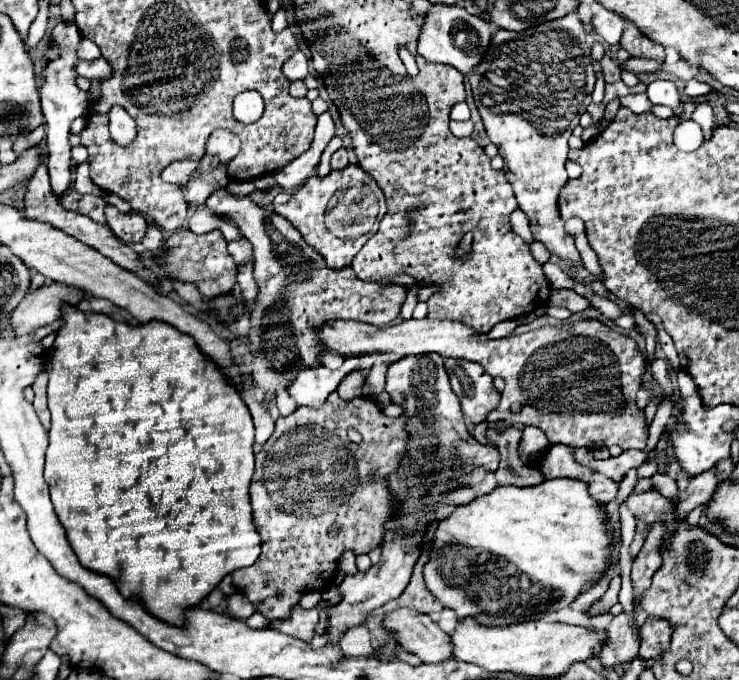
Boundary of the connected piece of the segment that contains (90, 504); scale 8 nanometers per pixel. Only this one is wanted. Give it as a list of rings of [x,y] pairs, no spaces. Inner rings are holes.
[[[64,305],[62,319],[64,325],[58,331],[54,351],[46,365],[46,371],[50,375],[48,407],[52,413],[52,427],[44,479],[50,485],[50,497],[56,515],[66,529],[70,547],[86,569],[112,577],[126,599],[140,601],[144,609],[148,609],[154,617],[160,617],[162,621],[168,621],[172,625],[184,625],[186,609],[200,605],[202,599],[206,599],[228,573],[240,567],[254,565],[260,555],[262,541],[252,519],[252,505],[248,495],[248,487],[254,475],[254,425],[250,411],[240,399],[238,391],[228,385],[220,369],[216,369],[216,365],[212,365],[212,361],[200,353],[194,339],[180,333],[172,325],[150,321],[146,325],[130,327],[128,323],[116,323],[114,319],[98,313],[86,317],[82,311],[70,305]]]

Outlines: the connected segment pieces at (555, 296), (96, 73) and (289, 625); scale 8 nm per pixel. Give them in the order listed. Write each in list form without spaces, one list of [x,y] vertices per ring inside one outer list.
[[[560,289],[560,291],[552,291],[550,299],[548,299],[548,305],[550,307],[568,307],[570,311],[578,313],[578,311],[584,311],[584,309],[590,309],[590,301],[580,297],[578,293],[570,291],[570,289]]]
[[[78,59],[75,62],[75,69],[78,75],[86,77],[86,79],[96,79],[96,81],[102,81],[106,77],[110,77],[112,73],[112,67],[108,65],[108,61],[104,59],[96,59],[92,61]]]
[[[296,605],[296,609],[292,609],[292,617],[286,621],[272,621],[272,629],[278,629],[286,635],[294,635],[306,643],[312,641],[314,637],[314,627],[318,623],[318,607],[314,609],[302,609],[300,605]]]

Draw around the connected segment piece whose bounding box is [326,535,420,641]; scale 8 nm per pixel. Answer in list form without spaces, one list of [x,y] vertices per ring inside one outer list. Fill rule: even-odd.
[[[388,535],[388,537],[390,539],[386,539],[386,543],[382,543],[382,557],[376,565],[372,565],[364,573],[344,577],[344,581],[338,585],[338,589],[342,593],[342,601],[338,605],[330,607],[330,621],[328,621],[328,633],[326,633],[328,641],[336,641],[346,633],[346,629],[362,625],[370,611],[382,607],[388,601],[398,599],[402,595],[402,591],[406,589],[406,585],[412,577],[412,569],[420,557],[420,549],[414,547],[414,543],[412,543],[414,539],[402,539],[402,535]]]

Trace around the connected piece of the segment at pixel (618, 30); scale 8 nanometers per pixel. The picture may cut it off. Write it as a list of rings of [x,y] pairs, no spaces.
[[[600,9],[594,17],[592,17],[592,29],[602,37],[606,39],[606,43],[618,43],[620,41],[620,35],[622,35],[622,29],[626,27],[626,19],[618,17],[616,13],[608,11],[608,9]]]

